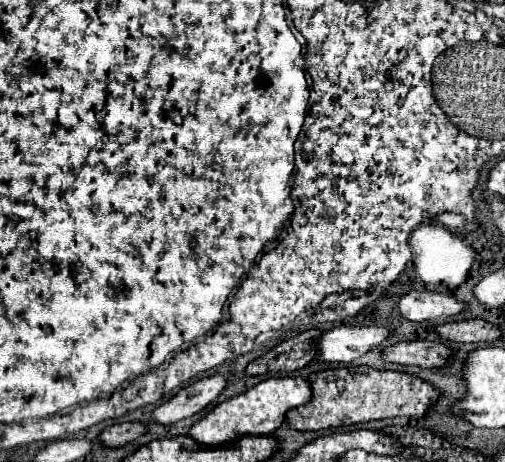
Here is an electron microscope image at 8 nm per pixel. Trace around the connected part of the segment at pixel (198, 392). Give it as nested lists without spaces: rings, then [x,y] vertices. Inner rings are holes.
[[[224,376],[200,378],[192,384],[188,384],[186,388],[182,388],[168,402],[160,404],[152,412],[152,418],[160,424],[172,424],[182,418],[190,418],[190,416],[198,414],[200,410],[204,410],[208,404],[212,404],[222,394],[226,384],[228,384],[228,380]]]

